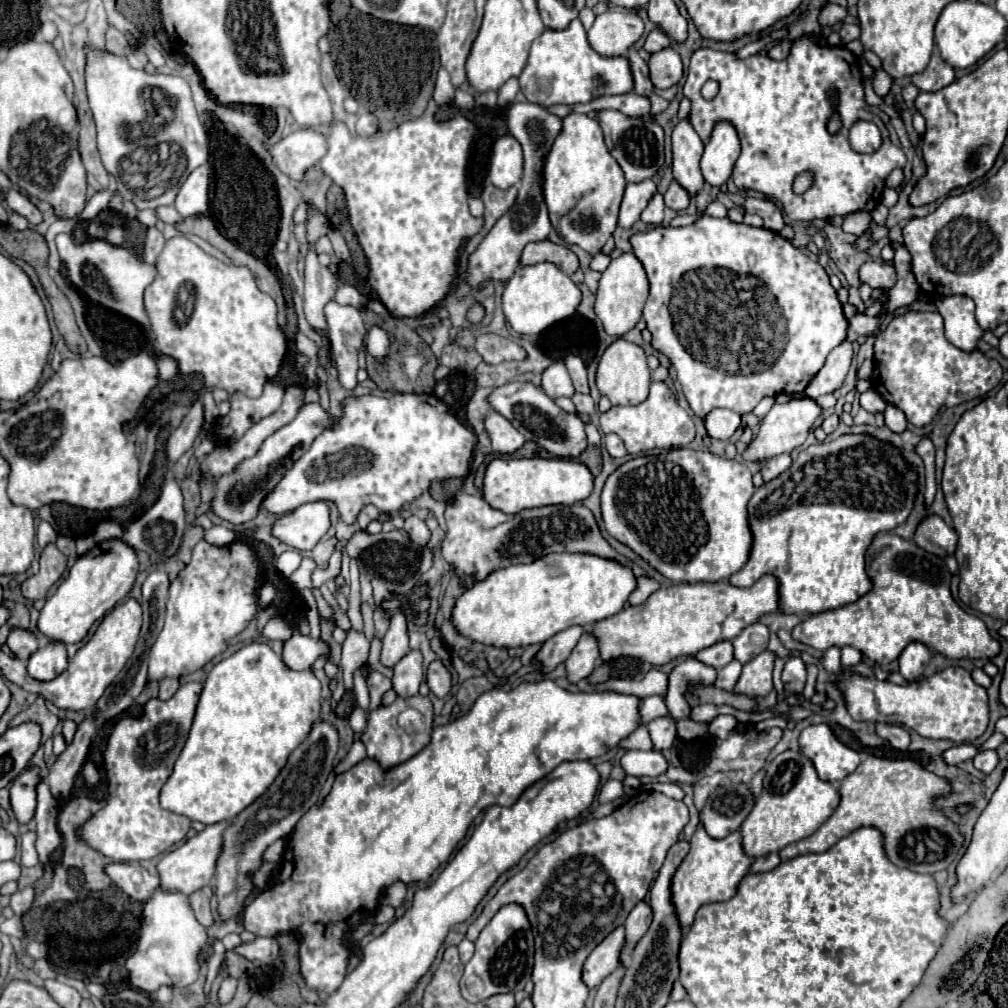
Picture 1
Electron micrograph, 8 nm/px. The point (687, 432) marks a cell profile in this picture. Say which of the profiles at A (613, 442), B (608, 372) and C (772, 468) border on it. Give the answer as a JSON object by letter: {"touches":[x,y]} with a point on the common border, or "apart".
{"A":{"touches":[621,440]},"B":{"touches":[640,402]},"C":"apart"}

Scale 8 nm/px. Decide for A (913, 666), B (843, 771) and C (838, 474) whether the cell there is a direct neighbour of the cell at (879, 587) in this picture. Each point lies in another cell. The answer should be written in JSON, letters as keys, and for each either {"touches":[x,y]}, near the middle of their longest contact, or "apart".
{"A":{"touches":[917,642]},"B":"apart","C":{"touches":[866,573]}}

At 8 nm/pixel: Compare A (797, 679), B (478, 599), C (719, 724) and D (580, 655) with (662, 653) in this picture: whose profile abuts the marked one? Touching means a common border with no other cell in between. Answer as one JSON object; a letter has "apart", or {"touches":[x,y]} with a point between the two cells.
{"A":"apart","B":{"touches":[608,616]},"C":"apart","D":{"touches":[598,643]}}

